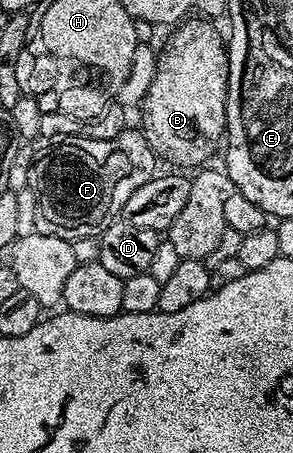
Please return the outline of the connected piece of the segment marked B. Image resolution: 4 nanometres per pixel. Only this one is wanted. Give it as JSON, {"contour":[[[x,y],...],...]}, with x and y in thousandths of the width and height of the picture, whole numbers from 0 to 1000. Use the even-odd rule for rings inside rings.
{"contour":[[[645,38],[601,53],[563,95],[563,106],[536,121],[536,159],[495,219],[474,230],[485,283],[539,353],[594,360],[594,371],[683,371],[727,340],[744,340],[768,296],[768,243],[782,203],[782,117],[761,93],[761,77],[724,60],[700,38]]]}

